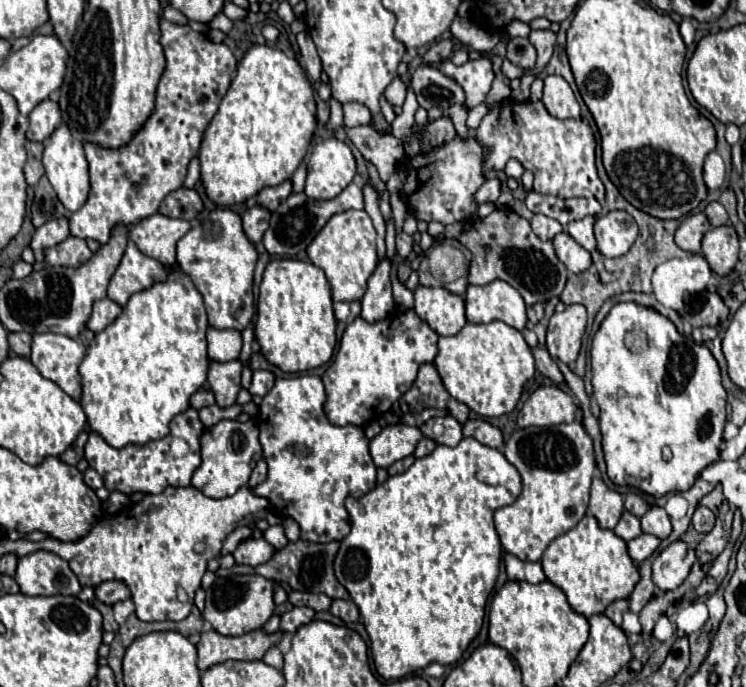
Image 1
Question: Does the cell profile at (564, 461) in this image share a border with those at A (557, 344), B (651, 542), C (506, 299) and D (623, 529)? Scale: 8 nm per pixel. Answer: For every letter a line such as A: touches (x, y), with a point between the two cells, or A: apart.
A: apart
B: apart
C: apart
D: apart

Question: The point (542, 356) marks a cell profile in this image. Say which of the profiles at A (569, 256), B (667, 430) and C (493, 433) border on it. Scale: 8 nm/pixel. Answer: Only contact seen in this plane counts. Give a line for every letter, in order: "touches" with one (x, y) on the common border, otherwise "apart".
A: apart
B: apart
C: apart

